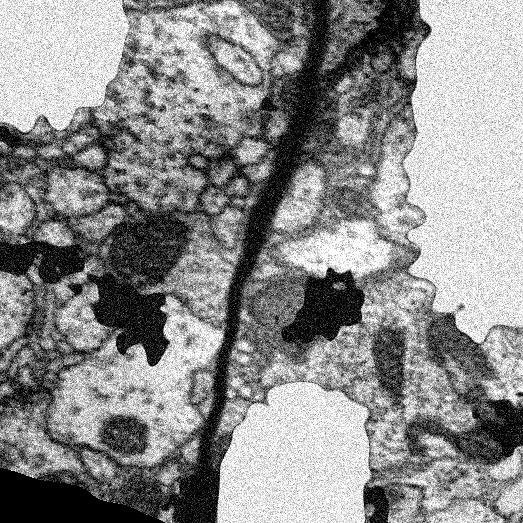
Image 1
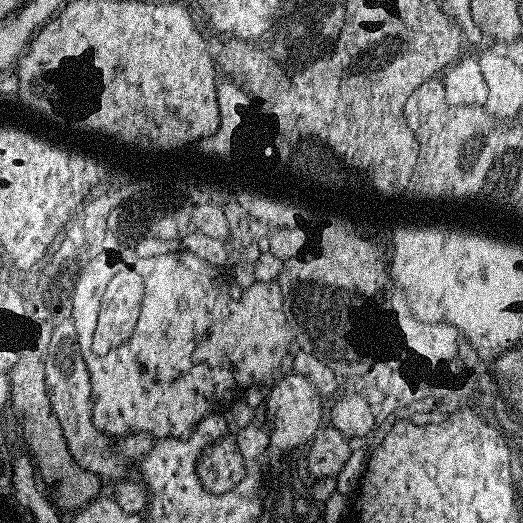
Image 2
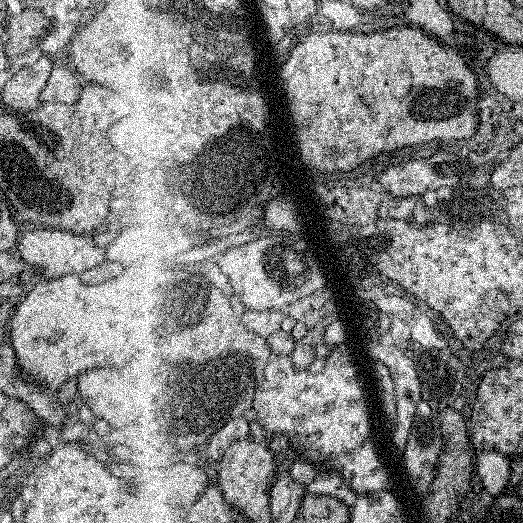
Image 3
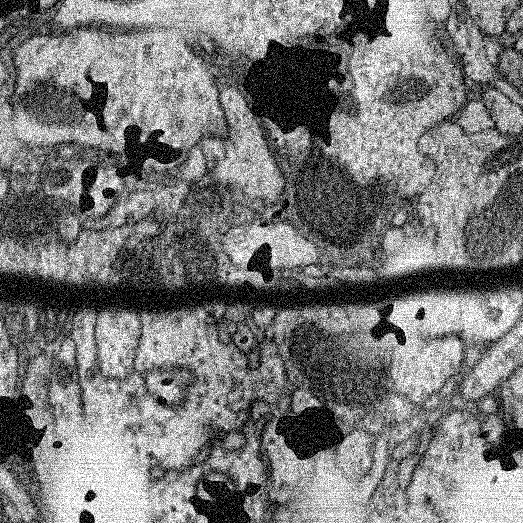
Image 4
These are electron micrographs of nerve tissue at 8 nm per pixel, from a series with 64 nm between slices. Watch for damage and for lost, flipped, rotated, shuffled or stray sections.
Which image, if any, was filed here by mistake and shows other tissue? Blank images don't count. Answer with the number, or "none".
none

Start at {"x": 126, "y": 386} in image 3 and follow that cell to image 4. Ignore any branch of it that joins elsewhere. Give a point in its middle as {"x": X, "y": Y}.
{"x": 419, "y": 368}

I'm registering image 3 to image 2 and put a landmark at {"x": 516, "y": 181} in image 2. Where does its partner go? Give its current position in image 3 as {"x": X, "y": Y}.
{"x": 2, "y": 163}

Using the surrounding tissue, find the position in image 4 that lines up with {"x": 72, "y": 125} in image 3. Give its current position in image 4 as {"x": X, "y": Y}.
{"x": 465, "y": 154}

